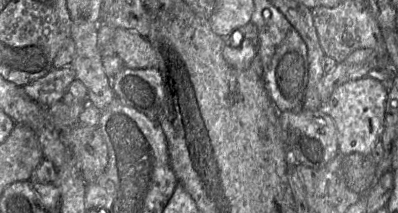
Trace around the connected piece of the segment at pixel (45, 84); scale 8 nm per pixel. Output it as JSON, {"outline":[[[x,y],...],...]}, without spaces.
{"outline":[[[72,66],[52,68],[45,76],[23,86],[26,94],[43,107],[62,101],[70,84],[76,79]]]}

